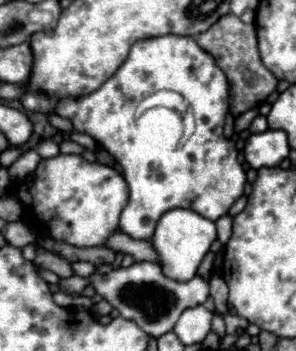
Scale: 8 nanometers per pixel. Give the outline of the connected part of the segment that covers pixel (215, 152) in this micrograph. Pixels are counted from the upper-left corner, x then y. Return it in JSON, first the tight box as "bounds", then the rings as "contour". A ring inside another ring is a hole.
{"bounds":[54,34,246,240],"contour":[[[166,34],[136,42],[128,60],[96,92],[78,100],[60,98],[54,112],[68,118],[76,132],[90,134],[122,166],[130,198],[120,214],[120,230],[136,240],[150,240],[156,222],[168,210],[188,208],[208,220],[218,220],[244,194],[246,174],[238,162],[236,146],[222,134],[228,114],[228,78],[190,36]],[[136,111],[142,111],[137,118]]]}

